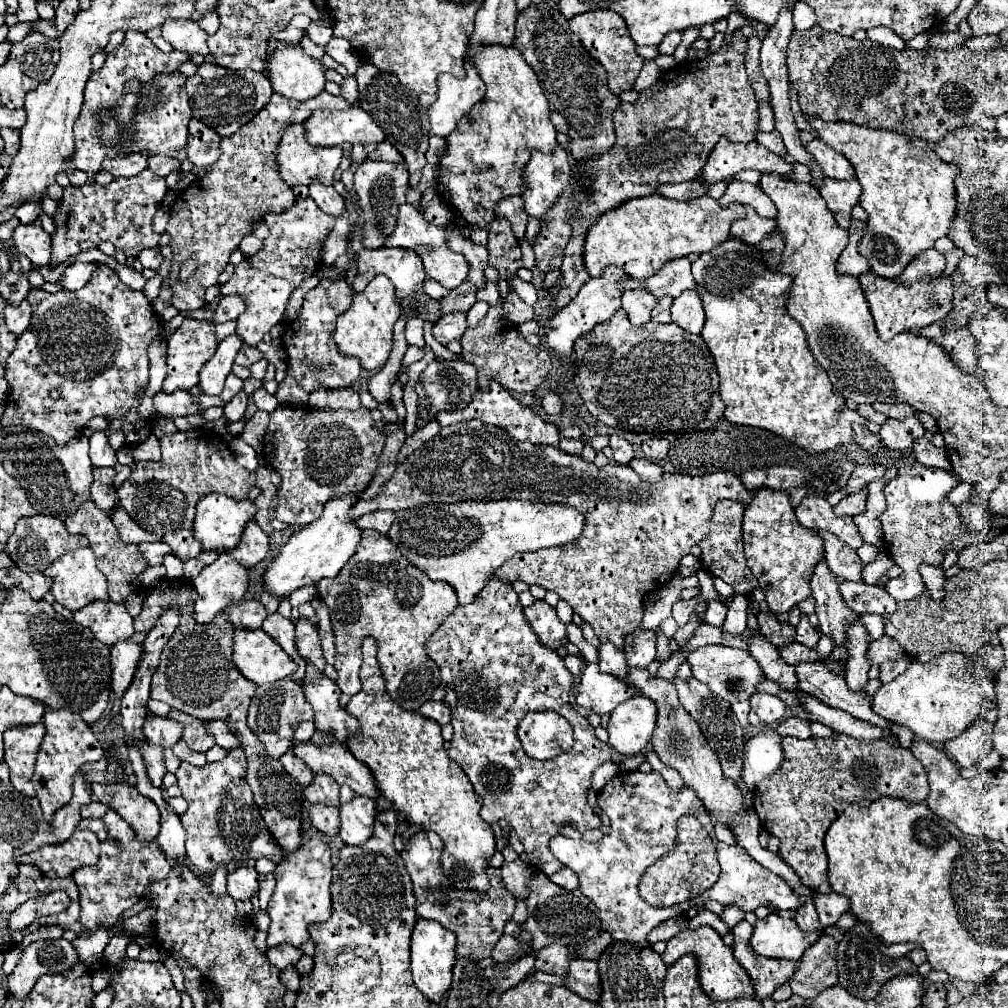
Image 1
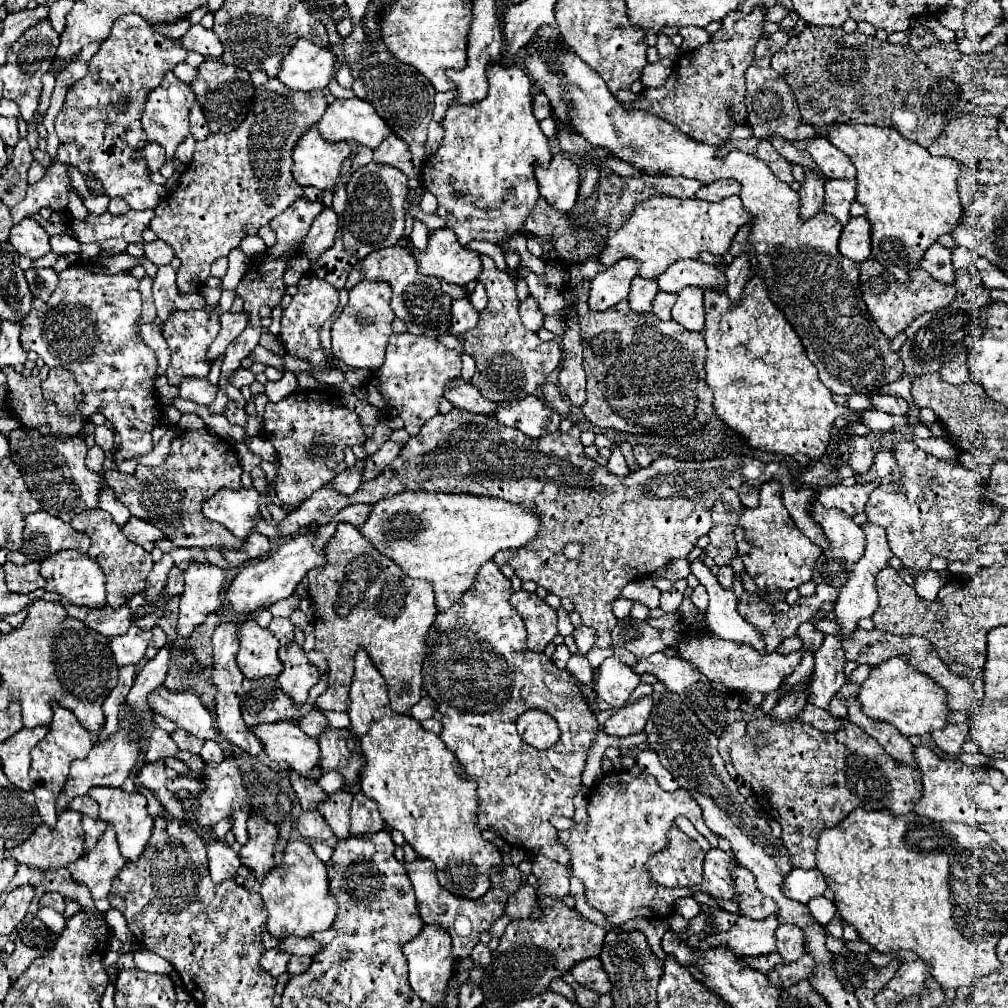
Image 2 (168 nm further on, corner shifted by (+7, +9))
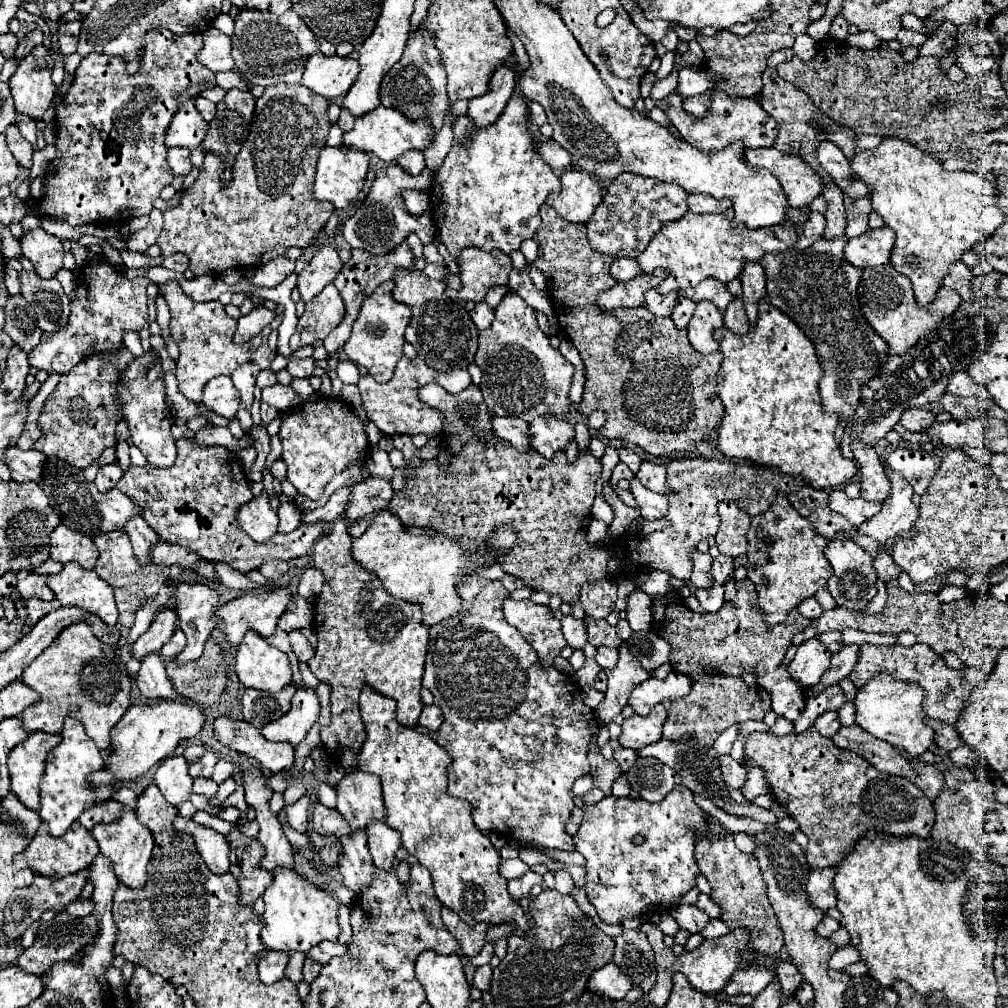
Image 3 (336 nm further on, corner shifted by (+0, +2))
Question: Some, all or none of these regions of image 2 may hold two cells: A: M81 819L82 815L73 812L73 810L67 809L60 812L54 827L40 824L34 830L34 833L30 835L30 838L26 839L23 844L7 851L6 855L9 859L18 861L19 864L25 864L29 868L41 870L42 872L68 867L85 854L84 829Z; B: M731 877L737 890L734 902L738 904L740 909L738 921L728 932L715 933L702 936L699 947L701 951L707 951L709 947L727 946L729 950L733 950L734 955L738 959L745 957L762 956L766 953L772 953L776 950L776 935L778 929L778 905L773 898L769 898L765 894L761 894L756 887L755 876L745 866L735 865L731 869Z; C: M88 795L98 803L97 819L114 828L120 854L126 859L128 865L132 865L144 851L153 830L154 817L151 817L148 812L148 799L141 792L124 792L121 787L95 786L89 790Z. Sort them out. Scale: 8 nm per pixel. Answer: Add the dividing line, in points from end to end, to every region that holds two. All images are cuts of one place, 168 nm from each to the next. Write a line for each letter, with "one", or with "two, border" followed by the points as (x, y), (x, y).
A: one
B: two, border (776, 915), (771, 914), (762, 919), (750, 918), (745, 915), (739, 916)
C: one

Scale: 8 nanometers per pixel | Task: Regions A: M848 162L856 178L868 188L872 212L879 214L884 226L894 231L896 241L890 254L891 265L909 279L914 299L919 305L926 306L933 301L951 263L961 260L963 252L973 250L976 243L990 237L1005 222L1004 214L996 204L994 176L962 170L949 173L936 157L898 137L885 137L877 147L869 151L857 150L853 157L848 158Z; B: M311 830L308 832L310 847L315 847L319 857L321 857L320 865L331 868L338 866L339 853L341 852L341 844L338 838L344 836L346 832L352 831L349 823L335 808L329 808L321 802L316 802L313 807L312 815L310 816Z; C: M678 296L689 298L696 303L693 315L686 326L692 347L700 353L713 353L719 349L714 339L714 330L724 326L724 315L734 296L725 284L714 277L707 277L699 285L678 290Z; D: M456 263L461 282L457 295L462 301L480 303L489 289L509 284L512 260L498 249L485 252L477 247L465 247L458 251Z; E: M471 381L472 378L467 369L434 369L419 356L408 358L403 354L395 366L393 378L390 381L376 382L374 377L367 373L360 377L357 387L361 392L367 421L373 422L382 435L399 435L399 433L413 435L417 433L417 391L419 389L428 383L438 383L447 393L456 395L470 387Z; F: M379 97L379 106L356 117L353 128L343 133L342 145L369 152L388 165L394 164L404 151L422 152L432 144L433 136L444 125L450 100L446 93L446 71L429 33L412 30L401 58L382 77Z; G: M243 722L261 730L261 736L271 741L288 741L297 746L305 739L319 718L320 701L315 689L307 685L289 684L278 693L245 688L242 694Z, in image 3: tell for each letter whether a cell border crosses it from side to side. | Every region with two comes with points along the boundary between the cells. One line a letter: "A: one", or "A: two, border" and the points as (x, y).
A: one
B: two, border (311, 829), (321, 834), (334, 834), (338, 837)
C: two, border (696, 304), (700, 300), (708, 299), (722, 311)
D: one
E: one
F: two, border (379, 104), (395, 108), (411, 120), (425, 119), (435, 134)
G: two, border (294, 685), (295, 690), (290, 699), (288, 710), (280, 717), (268, 721), (260, 729)

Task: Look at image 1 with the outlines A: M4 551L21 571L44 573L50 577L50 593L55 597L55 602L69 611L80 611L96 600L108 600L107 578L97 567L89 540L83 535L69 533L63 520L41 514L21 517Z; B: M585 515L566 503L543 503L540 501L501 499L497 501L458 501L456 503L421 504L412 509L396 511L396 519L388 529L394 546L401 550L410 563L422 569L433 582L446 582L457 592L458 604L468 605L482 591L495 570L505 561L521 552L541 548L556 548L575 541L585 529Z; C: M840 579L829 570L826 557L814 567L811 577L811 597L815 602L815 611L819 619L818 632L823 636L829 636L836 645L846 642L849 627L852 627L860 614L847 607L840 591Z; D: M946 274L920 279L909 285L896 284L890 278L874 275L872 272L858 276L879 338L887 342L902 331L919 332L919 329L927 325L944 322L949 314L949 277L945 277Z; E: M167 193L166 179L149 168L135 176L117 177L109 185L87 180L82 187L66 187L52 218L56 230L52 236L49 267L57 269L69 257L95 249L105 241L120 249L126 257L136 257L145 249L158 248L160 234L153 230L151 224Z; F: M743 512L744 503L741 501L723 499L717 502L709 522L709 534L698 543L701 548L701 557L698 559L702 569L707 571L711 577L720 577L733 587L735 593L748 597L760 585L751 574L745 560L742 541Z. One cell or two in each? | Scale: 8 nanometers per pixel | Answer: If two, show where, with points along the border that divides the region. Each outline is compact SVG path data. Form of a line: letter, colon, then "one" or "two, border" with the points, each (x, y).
A: two, border (89, 546), (79, 546), (66, 551), (55, 558), (41, 572)
B: one
C: one
D: one
E: one
F: one

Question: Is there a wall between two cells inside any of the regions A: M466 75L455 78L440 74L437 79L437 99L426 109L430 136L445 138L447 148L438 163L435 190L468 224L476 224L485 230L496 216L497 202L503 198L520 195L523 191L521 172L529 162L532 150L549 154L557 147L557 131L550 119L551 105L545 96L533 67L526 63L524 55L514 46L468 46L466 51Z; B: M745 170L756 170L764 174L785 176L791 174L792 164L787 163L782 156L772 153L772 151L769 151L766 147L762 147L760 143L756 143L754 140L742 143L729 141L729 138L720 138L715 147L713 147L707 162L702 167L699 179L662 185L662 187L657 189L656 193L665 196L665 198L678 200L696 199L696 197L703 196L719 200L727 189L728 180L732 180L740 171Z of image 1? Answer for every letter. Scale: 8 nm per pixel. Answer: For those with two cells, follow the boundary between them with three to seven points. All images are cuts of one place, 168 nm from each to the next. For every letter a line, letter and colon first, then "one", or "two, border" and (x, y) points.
A: two, border (467, 61), (475, 68), (484, 84), (484, 94), (457, 120), (455, 127), (445, 138)
B: two, border (699, 179), (710, 183), (721, 179), (727, 180)

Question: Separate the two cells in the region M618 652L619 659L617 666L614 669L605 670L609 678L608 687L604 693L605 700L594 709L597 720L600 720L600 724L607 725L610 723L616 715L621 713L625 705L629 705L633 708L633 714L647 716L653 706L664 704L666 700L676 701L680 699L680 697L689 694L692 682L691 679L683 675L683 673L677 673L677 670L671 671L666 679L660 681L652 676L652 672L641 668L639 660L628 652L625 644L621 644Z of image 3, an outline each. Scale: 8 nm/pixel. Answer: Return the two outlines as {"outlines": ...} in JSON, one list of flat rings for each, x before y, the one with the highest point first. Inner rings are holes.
{"outlines":[[[625,644,619,647,619,659,614,669,606,669,608,687,605,691,605,700,597,706,595,714,600,724,607,725,612,719,621,713,627,705,630,689,647,681,652,672,641,668,639,660,628,652]],[[677,670,671,671,662,681,651,676,630,689,627,705,633,708,633,714,647,716,653,706,664,704,666,700,676,701,689,694,691,686,691,679,677,673]]]}

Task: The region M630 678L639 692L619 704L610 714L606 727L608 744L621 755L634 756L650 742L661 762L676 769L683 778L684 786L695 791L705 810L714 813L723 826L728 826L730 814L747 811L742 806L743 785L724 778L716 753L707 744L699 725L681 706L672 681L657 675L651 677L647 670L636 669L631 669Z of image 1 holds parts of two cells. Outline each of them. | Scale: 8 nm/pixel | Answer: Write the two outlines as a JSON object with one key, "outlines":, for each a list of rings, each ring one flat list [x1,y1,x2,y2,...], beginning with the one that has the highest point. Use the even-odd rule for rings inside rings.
{"outlines":[[[631,669,630,678,639,693,655,702,656,727,650,740,653,750,657,752,661,762,678,771,683,778,684,786,695,791,697,797,703,802,705,810,714,813,723,826,728,826,727,820,730,814,747,811,742,806,742,794,745,792,743,785,724,778,716,753,707,744,699,725,681,706,678,691,672,681,657,675,651,677,647,670,636,669]],[[641,693,619,704,607,723,608,744,624,756,639,754,656,727,655,702]]]}

